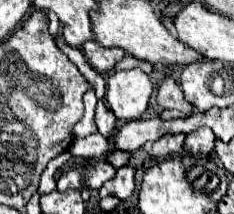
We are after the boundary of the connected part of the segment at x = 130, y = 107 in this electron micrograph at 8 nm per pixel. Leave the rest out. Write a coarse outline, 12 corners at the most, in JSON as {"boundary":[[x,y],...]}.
{"boundary":[[140,68],[114,72],[106,106],[120,120],[140,118],[152,82]]}

